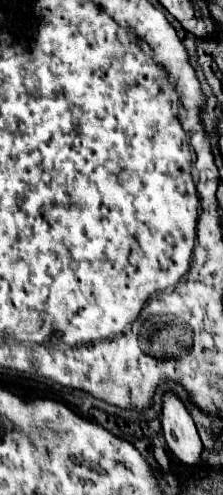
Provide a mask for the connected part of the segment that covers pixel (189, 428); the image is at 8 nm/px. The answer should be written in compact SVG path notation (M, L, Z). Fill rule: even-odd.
M167 391L163 393L163 411L161 411L161 427L163 437L173 451L173 455L187 463L195 465L201 457L201 439L197 433L197 427L183 405L183 401L177 397L177 393Z

